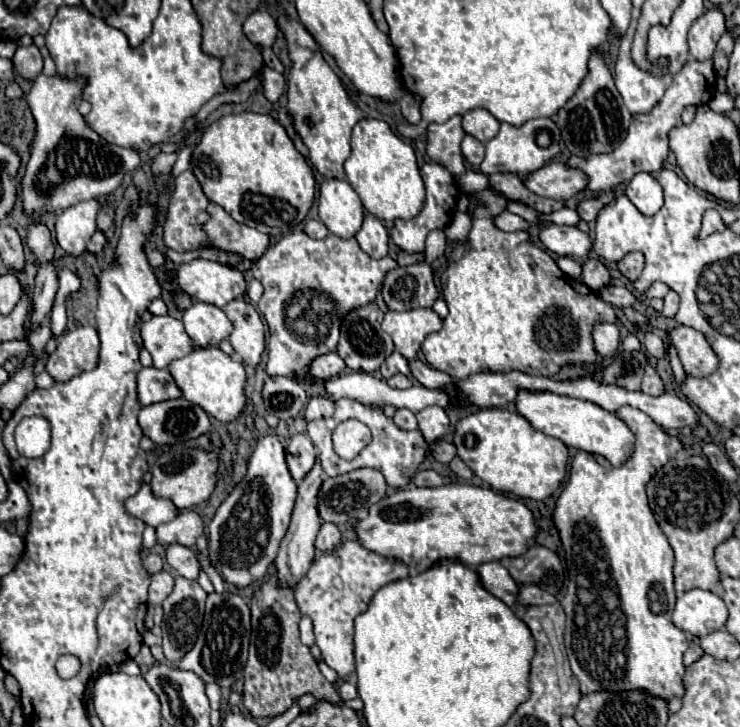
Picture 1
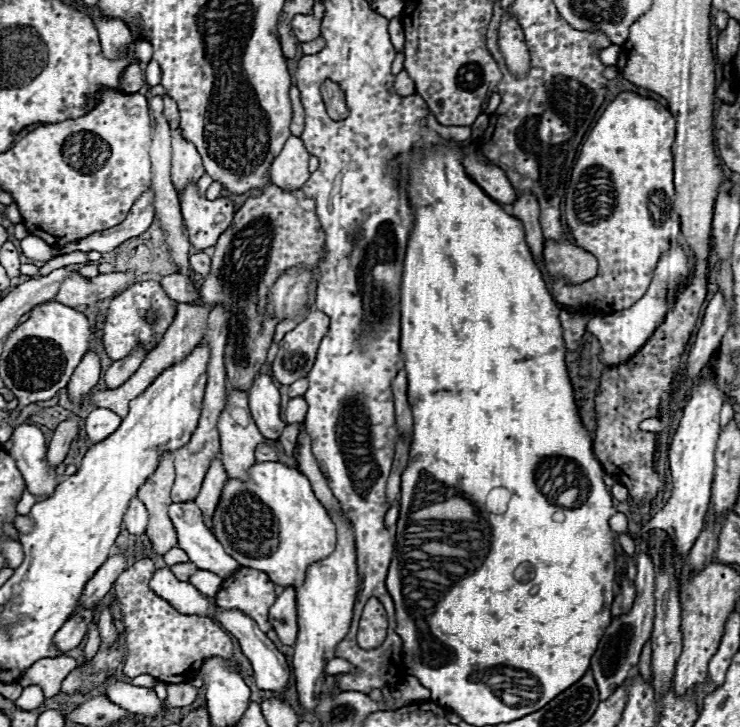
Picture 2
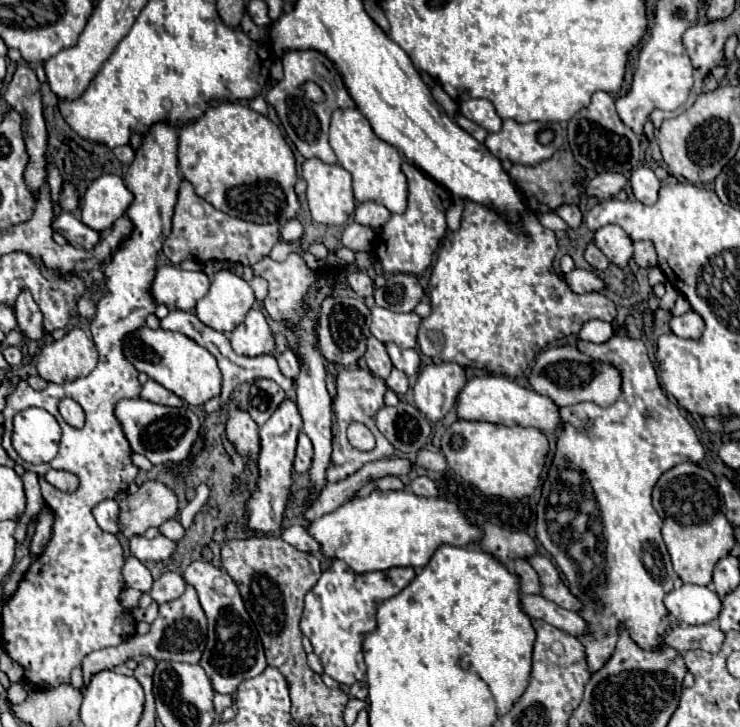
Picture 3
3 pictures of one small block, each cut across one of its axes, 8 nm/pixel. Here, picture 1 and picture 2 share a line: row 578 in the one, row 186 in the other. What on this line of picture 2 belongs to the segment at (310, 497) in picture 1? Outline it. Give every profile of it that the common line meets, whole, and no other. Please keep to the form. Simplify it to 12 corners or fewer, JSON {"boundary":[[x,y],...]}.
{"boundary":[[290,136],[270,166],[282,190],[300,190],[310,178],[308,152]]}

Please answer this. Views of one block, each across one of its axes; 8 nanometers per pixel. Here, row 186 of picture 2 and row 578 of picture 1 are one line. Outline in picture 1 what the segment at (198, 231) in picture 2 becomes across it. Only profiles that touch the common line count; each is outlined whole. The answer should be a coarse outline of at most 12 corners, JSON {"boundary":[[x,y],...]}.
{"boundary":[[166,548],[166,560],[176,574],[196,580],[200,564],[190,548]]}

